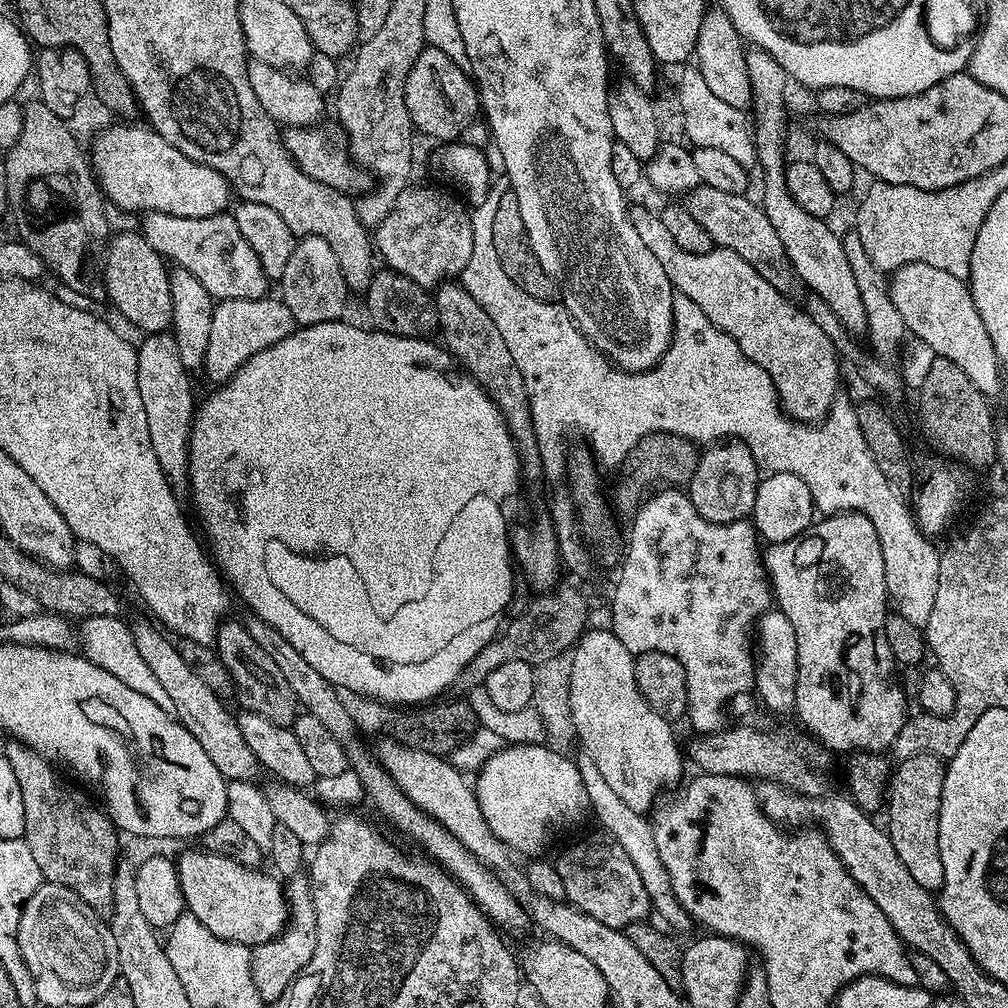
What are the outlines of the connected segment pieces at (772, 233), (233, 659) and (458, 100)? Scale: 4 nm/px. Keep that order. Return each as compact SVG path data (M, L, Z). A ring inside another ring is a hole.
M700 183L687 193L686 207L690 214L694 214L702 230L710 234L715 247L734 250L746 258L746 262L750 262L750 266L754 266L772 286L785 294L791 293L794 273L782 246L782 238L778 238L778 230L770 226L770 218L766 218L763 207L757 201L755 204L748 199L747 195L726 194L726 190L714 190L714 186Z
M225 619L216 632L214 647L216 655L222 658L226 670L230 670L232 675L232 681L236 687L235 703L240 703L239 707L243 711L258 714L262 718L266 718L266 722L274 722L279 728L292 728L298 715L298 701L294 690L290 690L290 682L286 682L282 670L278 670L278 662L274 662L274 658L270 658L270 654L266 654L266 650L262 650L262 646L258 646L258 642L254 642L254 638L250 638L247 627L241 621L239 624L236 620Z
M426 46L418 54L418 62L410 70L404 87L406 110L410 110L413 129L432 140L456 142L481 111L480 97L473 77L465 69L458 67L442 50Z

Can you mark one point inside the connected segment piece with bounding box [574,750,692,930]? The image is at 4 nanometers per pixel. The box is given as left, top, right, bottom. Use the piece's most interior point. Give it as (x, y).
(631, 830)

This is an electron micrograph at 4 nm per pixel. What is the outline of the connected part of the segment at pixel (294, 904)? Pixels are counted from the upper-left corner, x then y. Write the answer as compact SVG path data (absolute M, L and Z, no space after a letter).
M307 875L293 876L287 881L284 896L288 899L287 927L270 942L252 948L252 977L254 990L258 990L261 1001L271 1002L279 998L291 986L301 970L311 962L316 945L316 911L312 886Z

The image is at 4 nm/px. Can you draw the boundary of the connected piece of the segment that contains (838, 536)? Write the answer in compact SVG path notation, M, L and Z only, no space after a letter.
M843 511L835 514L828 514L824 521L813 523L811 529L803 536L795 536L793 540L782 540L772 542L767 545L764 557L764 571L768 573L768 582L772 585L772 594L775 607L794 626L794 634L798 642L798 690L796 691L795 715L800 716L800 720L805 729L815 739L819 740L829 753L844 752L884 752L895 745L898 734L902 730L906 713L904 713L904 699L906 693L892 677L894 661L890 654L890 642L886 642L884 633L884 618L889 615L890 601L888 598L888 587L886 586L886 574L884 573L884 563L882 562L882 546L878 542L878 534L874 530L874 524L861 512Z

